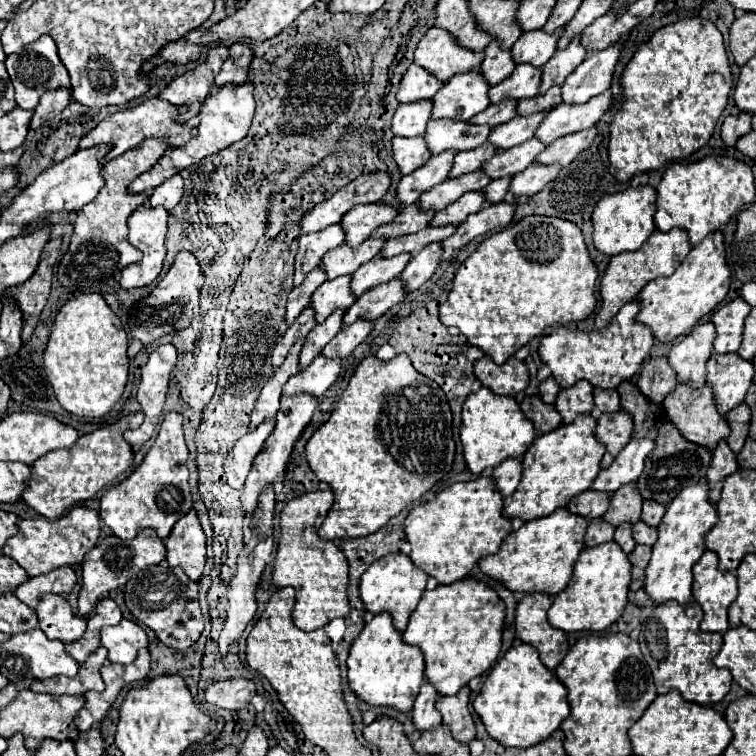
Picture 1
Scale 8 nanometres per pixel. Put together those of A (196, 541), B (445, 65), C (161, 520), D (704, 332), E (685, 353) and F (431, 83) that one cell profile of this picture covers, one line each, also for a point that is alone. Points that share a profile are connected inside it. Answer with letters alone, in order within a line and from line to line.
A
B
C
D E
F

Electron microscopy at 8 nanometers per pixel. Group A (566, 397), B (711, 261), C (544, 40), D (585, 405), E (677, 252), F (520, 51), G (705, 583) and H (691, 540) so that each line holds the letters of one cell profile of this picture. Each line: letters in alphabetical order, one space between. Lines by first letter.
A D
B
C F
E
G
H

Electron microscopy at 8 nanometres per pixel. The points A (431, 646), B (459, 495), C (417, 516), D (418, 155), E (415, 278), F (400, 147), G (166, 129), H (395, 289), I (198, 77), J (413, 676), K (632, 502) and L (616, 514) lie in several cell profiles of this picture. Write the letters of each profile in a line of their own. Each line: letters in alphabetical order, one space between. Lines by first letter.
A
B C
D F
E
G
H
I
J
K L

